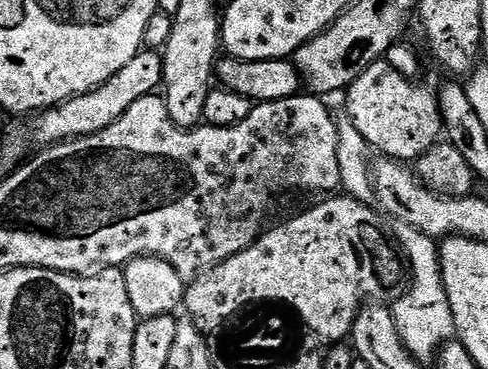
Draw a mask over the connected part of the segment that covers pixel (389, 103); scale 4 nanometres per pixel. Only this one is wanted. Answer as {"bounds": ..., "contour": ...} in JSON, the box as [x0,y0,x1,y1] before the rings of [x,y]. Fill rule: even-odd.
{"bounds":[345,60,444,164],"contour":[[[380,60],[365,68],[354,84],[347,87],[345,117],[357,132],[361,132],[372,151],[379,150],[375,152],[411,164],[440,141],[444,128],[439,99],[434,89],[426,90],[419,84],[403,76],[385,60]]]}

